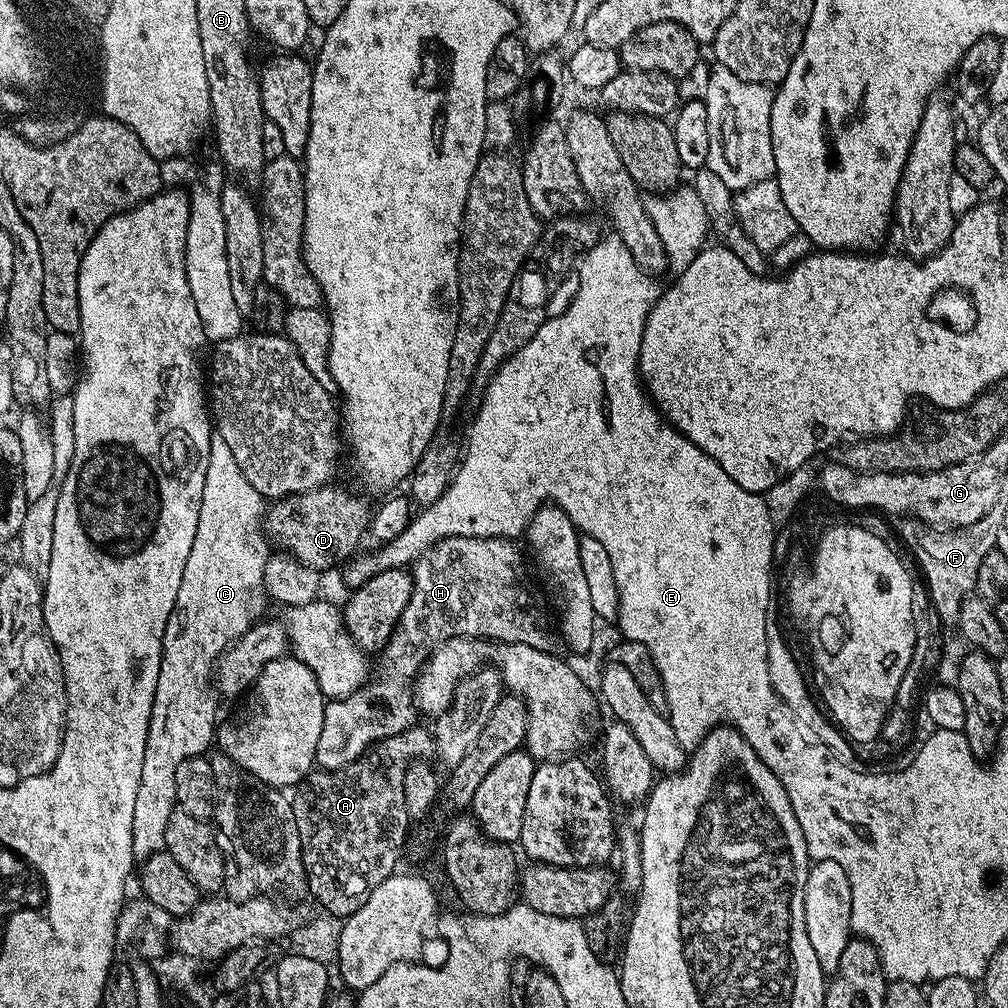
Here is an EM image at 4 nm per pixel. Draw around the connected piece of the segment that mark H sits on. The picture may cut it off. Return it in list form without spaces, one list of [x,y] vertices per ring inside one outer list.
[[[500,534],[482,538],[451,536],[433,544],[417,557],[410,568],[412,574],[410,600],[406,602],[406,610],[402,610],[402,618],[379,657],[380,673],[377,676],[375,673],[368,683],[354,690],[354,694],[341,700],[328,700],[325,703],[322,734],[318,737],[316,751],[316,764],[321,769],[331,770],[346,766],[358,759],[365,750],[377,744],[379,740],[404,732],[417,723],[418,709],[410,685],[439,644],[445,644],[455,636],[469,638],[500,636],[496,638],[504,642],[534,646],[543,652],[553,651],[551,634],[543,632],[536,625],[540,612],[532,608],[532,592],[524,581],[524,564],[520,561],[520,548],[508,540],[503,540],[502,536]]]

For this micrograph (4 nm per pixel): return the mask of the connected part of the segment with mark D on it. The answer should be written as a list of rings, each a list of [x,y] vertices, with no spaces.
[[[327,484],[306,494],[277,499],[265,511],[265,531],[271,541],[280,544],[284,547],[281,549],[303,565],[319,572],[350,560],[371,523],[372,506],[342,488],[332,487]]]

